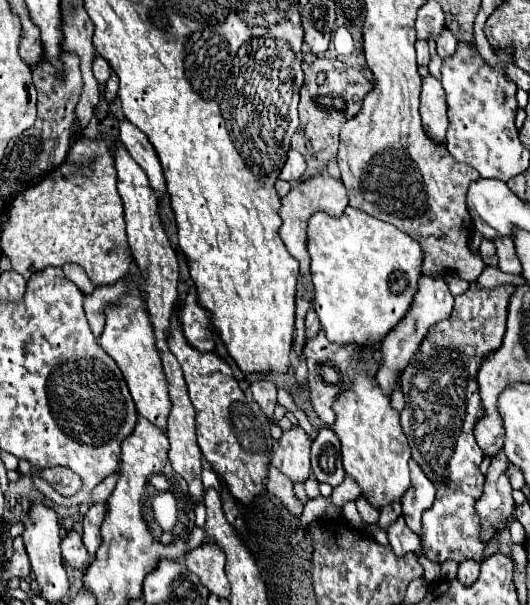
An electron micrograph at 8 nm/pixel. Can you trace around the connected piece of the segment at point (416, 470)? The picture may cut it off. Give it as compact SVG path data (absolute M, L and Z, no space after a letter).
M410 460L410 478L412 484L402 496L402 518L406 520L406 526L422 538L422 512L434 504L436 486L426 478L414 460Z

